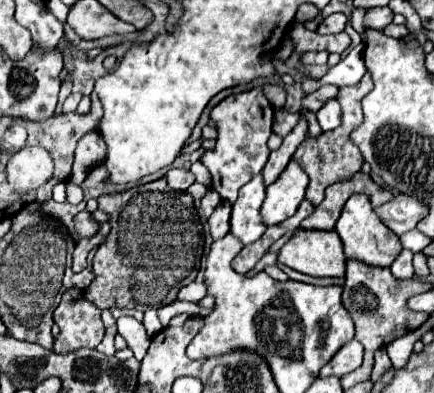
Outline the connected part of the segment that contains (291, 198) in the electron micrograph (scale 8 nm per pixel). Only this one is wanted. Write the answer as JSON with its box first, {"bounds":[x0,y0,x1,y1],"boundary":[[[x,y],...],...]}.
{"bounds":[261,162,307,226],"boundary":[[[289,162],[285,172],[271,184],[267,186],[267,196],[261,206],[261,218],[265,226],[279,224],[293,216],[305,198],[305,188],[307,188],[307,174],[299,168],[297,162]]]}

